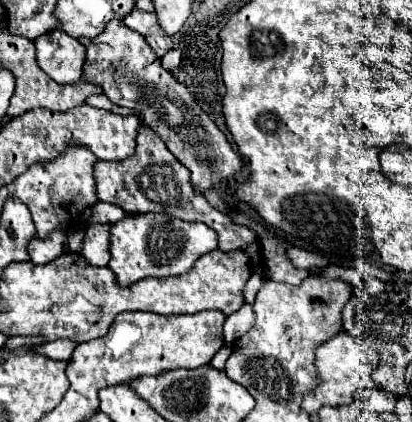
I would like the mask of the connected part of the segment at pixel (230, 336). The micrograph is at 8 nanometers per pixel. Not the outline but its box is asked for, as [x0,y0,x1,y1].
[225,303,253,347]

